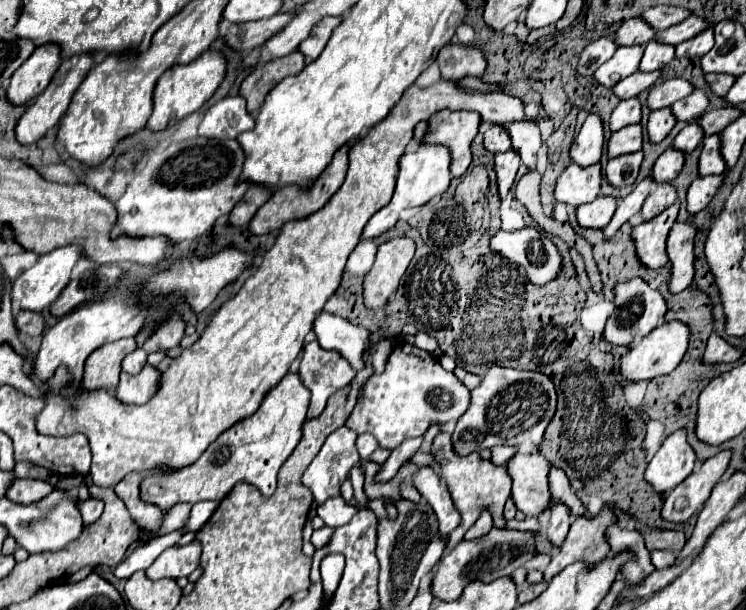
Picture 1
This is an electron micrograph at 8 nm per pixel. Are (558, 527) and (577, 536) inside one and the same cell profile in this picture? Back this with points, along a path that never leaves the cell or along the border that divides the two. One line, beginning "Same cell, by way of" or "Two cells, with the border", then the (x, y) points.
Two cells, with the border (560, 548), (562, 546), (562, 543), (566, 540), (568, 531), (570, 530), (572, 519)

